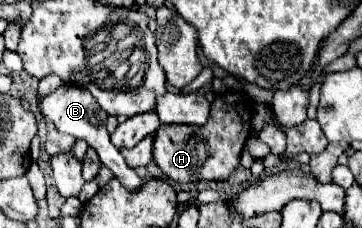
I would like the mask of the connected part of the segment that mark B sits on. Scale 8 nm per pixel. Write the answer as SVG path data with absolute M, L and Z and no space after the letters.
M62 84L54 94L46 96L46 98L40 98L38 106L40 106L40 112L44 114L44 118L46 118L48 122L52 122L60 132L70 134L70 136L74 136L76 140L86 140L88 146L92 146L92 148L98 152L100 162L102 162L106 168L110 168L110 170L114 172L114 176L122 182L124 188L128 188L130 192L136 192L136 190L144 184L144 180L136 174L136 170L130 168L130 166L124 162L122 154L120 154L120 152L114 148L114 144L110 142L110 134L108 134L108 130L106 130L106 118L108 118L108 114L100 108L100 104L92 98L92 94L90 94L86 88Z

